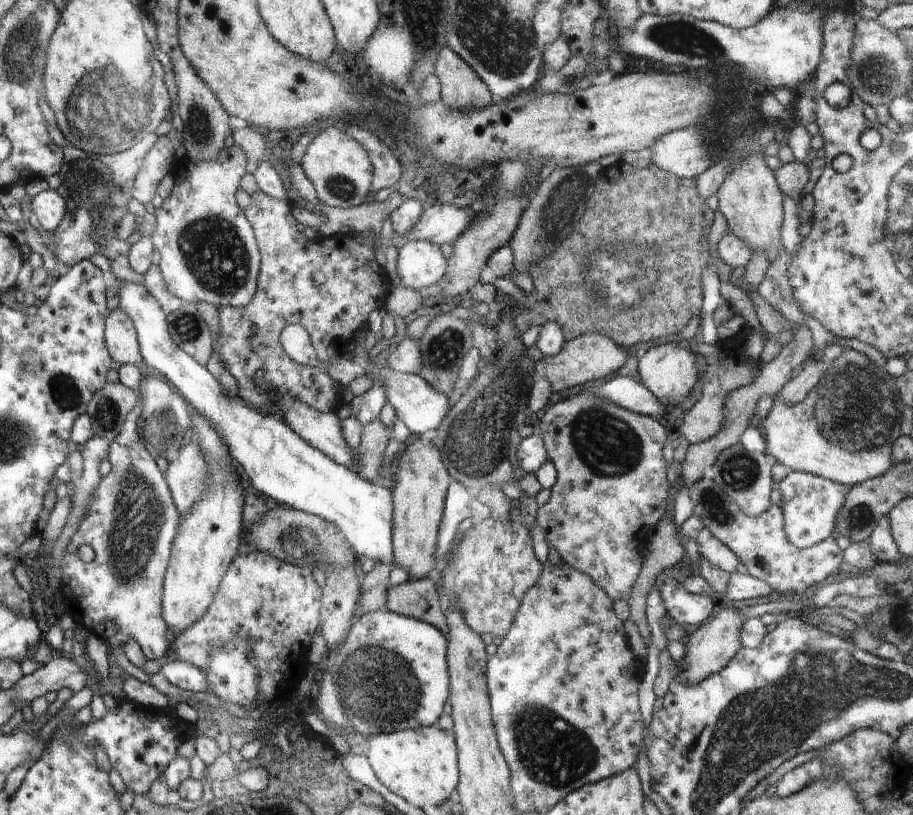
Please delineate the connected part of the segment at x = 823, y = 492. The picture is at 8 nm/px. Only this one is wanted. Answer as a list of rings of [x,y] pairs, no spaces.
[[[791,471],[781,482],[779,507],[783,510],[784,530],[787,539],[799,549],[815,546],[833,532],[837,518],[848,496],[850,485],[843,485],[825,478],[802,471]]]

